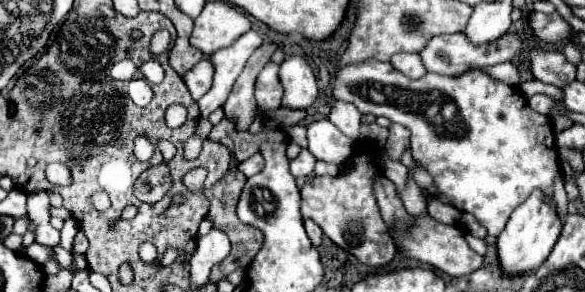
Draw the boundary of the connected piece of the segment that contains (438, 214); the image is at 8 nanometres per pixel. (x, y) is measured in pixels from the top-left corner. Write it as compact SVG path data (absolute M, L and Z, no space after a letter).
M430 200L427 207L429 215L435 220L447 224L457 224L461 220L461 212L439 200Z

